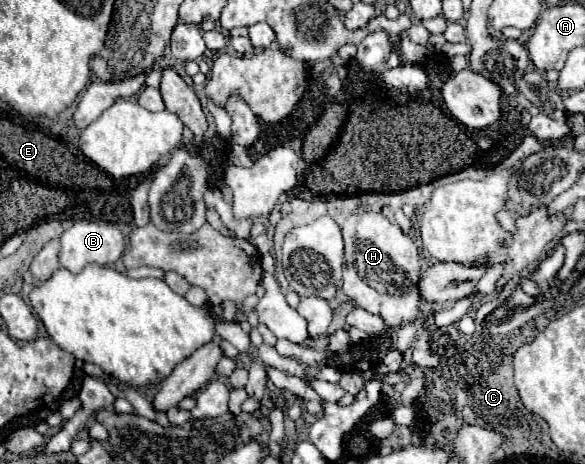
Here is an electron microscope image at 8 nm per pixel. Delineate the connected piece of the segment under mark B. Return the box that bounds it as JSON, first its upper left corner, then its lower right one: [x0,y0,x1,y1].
[59,220,127,274]

